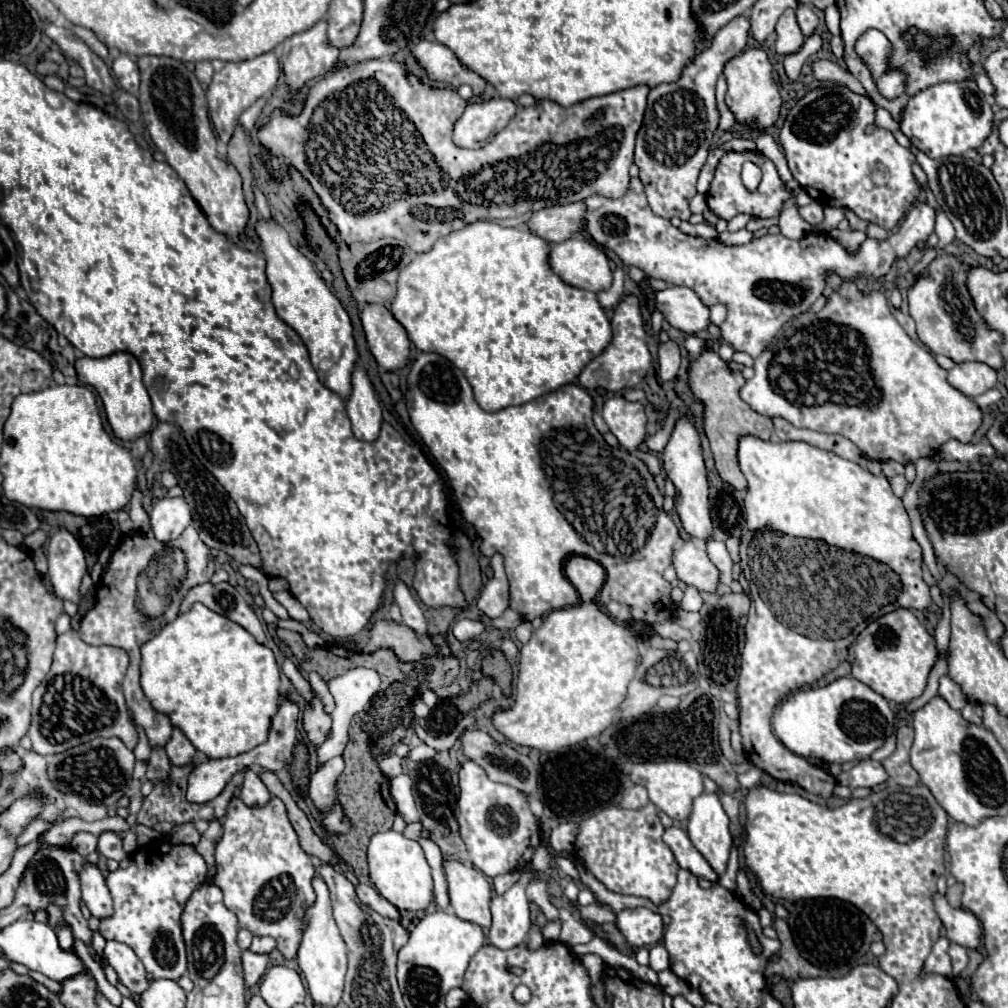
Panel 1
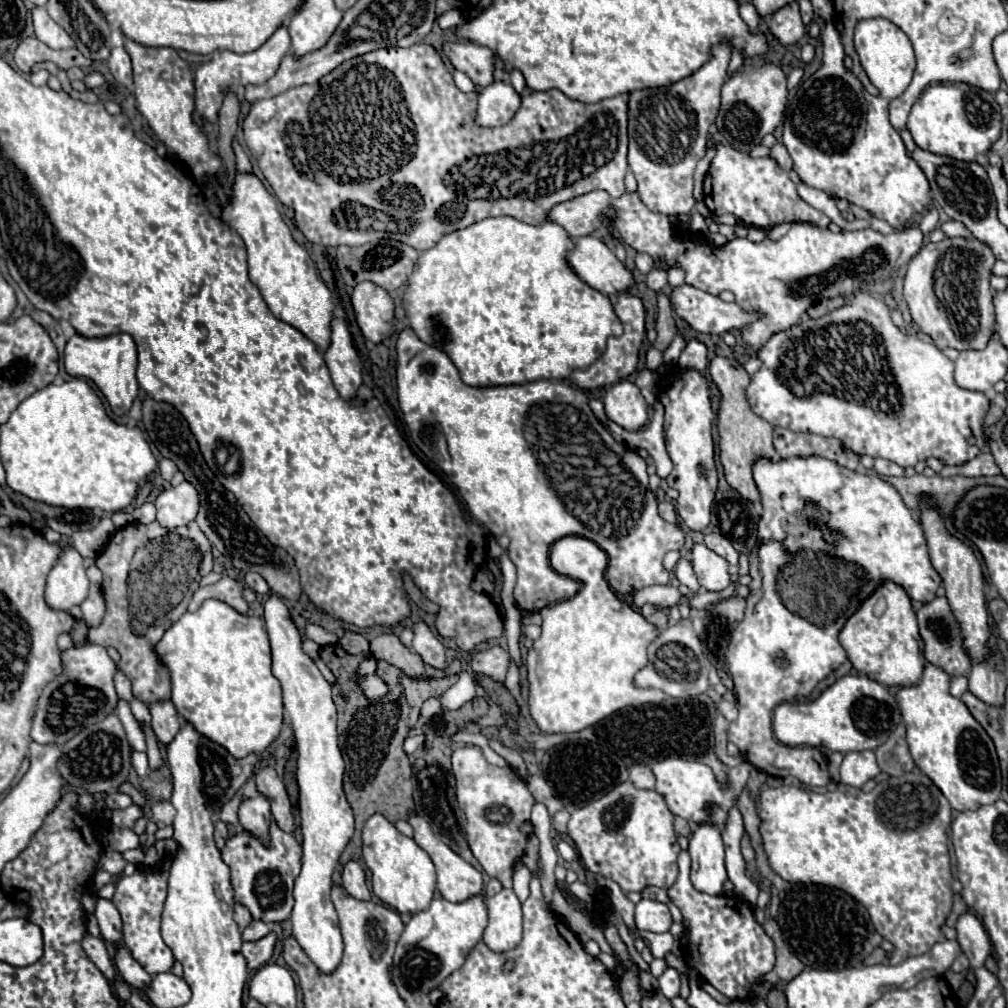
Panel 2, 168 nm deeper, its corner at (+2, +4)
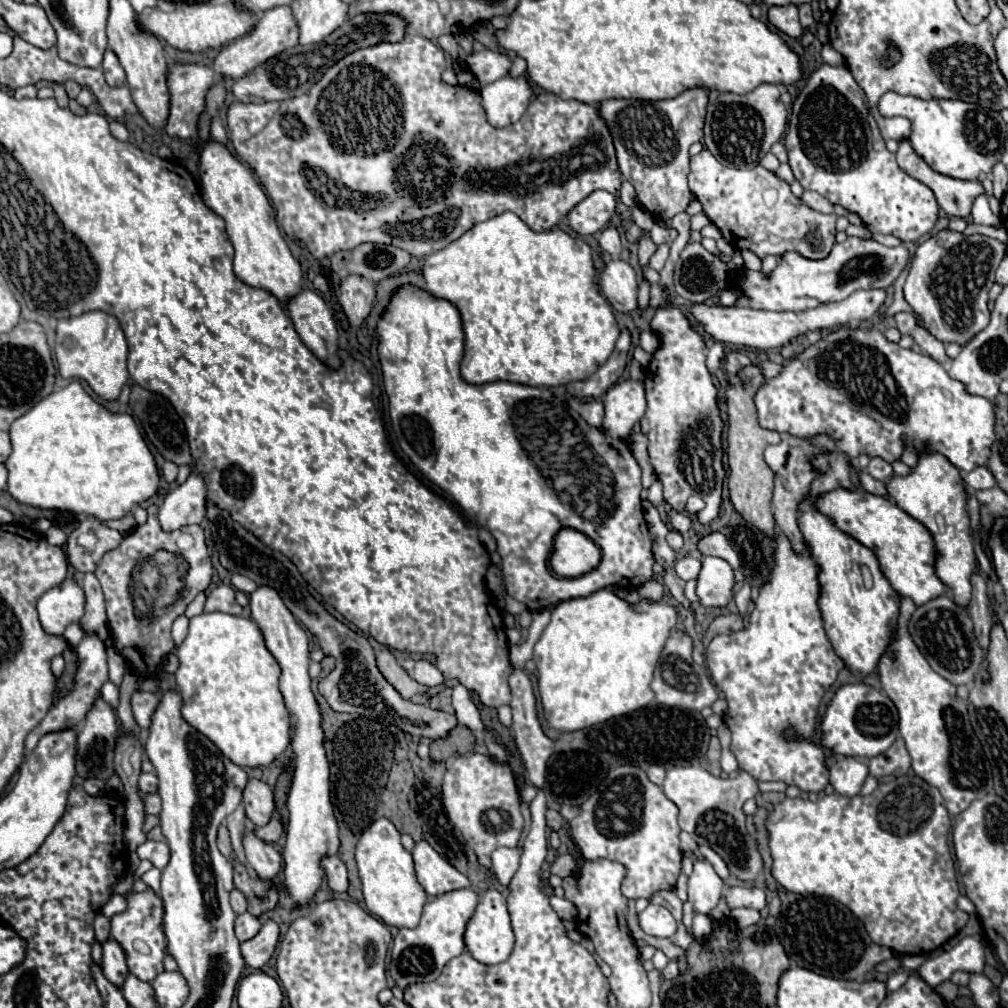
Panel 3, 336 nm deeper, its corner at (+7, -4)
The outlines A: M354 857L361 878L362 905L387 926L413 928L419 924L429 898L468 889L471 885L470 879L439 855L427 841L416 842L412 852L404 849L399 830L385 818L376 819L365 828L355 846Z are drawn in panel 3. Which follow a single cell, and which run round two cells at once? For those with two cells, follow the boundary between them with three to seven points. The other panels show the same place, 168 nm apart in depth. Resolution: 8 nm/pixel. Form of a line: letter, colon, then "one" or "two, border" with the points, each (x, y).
A: two, border (412, 852), (411, 856), (416, 878), (429, 897)

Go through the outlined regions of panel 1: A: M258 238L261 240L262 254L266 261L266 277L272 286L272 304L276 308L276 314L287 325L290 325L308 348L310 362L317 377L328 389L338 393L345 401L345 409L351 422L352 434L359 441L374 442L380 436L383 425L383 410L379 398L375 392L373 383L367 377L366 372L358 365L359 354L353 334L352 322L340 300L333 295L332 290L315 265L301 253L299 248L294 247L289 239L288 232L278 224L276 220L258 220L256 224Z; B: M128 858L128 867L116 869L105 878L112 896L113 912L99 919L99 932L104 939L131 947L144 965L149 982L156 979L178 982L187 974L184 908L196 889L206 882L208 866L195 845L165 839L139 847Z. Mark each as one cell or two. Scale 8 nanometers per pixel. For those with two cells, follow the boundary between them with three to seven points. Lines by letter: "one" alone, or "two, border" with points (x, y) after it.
A: two, border (358, 365), (351, 375), (351, 392), (345, 402)
B: one

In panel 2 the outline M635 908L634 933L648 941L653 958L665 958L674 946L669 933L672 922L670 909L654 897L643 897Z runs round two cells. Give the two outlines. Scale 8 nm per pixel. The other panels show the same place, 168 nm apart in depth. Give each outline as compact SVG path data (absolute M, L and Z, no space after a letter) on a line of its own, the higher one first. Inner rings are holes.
M643 897L635 906L635 926L637 929L665 933L673 925L670 909L665 902L661 903L654 897Z
M634 926L633 931L636 935L648 941L653 958L665 958L673 949L674 937L672 937L669 931L665 931L665 933L654 933L652 931L637 929L636 926Z

